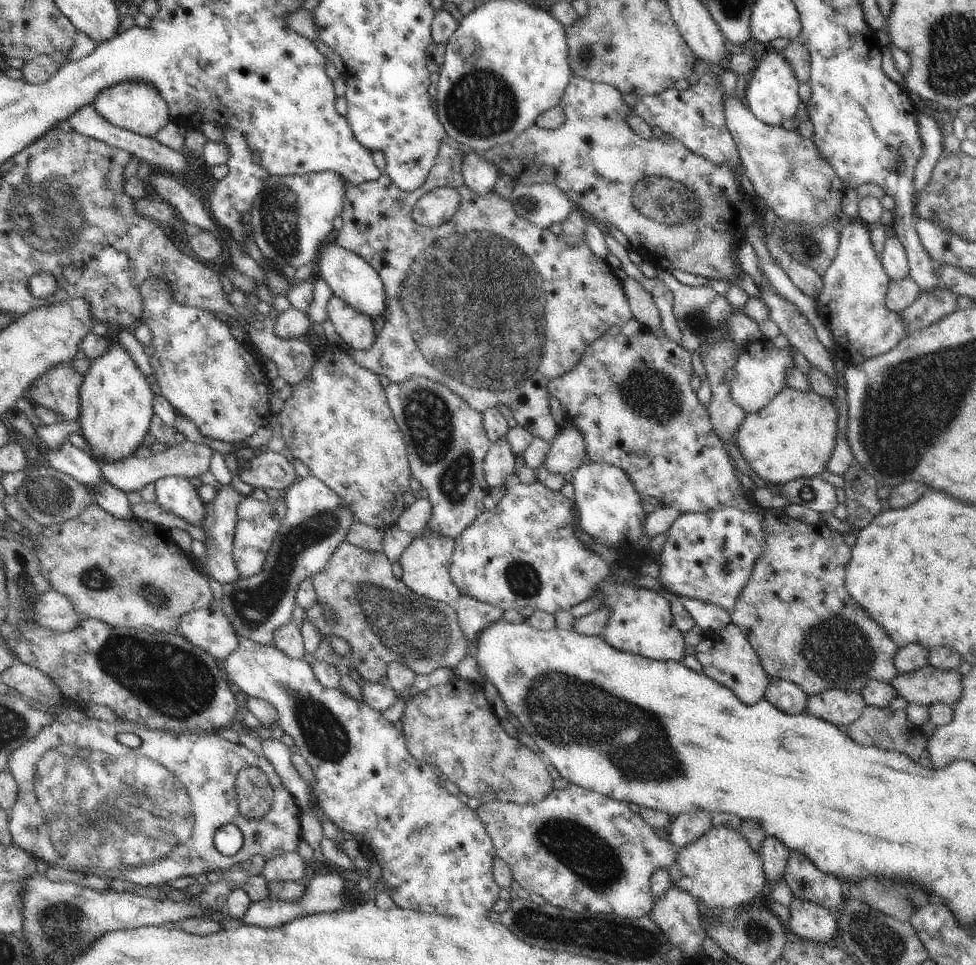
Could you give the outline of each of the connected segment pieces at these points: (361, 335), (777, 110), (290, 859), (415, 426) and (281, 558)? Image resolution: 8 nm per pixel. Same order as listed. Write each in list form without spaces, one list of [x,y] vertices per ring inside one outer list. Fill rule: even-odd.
[[[334,294],[327,302],[327,311],[329,321],[332,322],[336,332],[342,337],[346,348],[356,351],[367,351],[374,344],[377,335],[374,333],[374,319],[369,314],[356,310]]]
[[[776,50],[764,53],[749,75],[752,79],[748,83],[744,102],[754,116],[766,124],[776,126],[780,126],[784,120],[795,118],[801,101],[798,95],[801,82],[790,61],[782,53]]]
[[[296,852],[284,853],[267,860],[263,875],[270,881],[303,881],[306,864],[302,856]]]
[[[410,377],[409,379],[404,379],[397,383],[391,382],[385,388],[385,391],[394,420],[404,434],[411,474],[416,478],[417,482],[423,486],[423,494],[425,494],[431,502],[433,513],[426,529],[432,529],[435,533],[440,533],[456,540],[466,529],[469,528],[474,520],[476,520],[476,517],[485,511],[484,498],[486,498],[486,495],[490,492],[490,486],[487,483],[485,474],[483,473],[483,464],[491,442],[483,425],[483,413],[472,408],[468,402],[463,398],[460,398],[455,392],[452,392],[452,390],[450,390],[446,385],[433,381],[431,378]]]
[[[314,475],[299,477],[284,495],[287,511],[263,569],[253,577],[223,585],[220,600],[221,608],[238,636],[263,645],[272,644],[274,631],[292,620],[297,590],[302,581],[326,566],[331,554],[346,542],[350,527],[358,523],[356,515],[344,506],[342,498]]]

